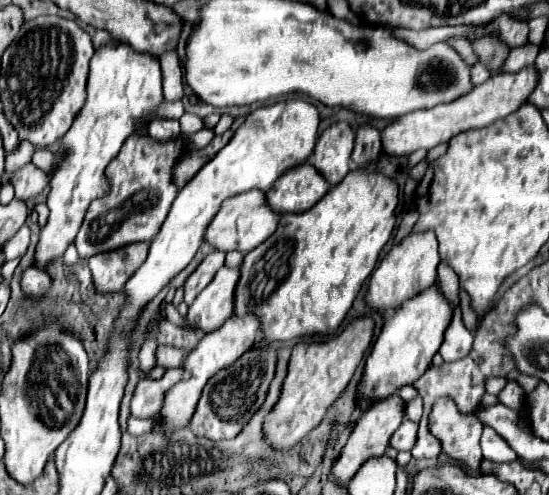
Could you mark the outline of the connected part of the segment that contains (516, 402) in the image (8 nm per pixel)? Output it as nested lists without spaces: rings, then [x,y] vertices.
[[[508,381],[498,397],[500,397],[500,403],[508,405],[510,409],[520,409],[522,403],[524,403],[526,393],[524,393],[524,389],[516,381]]]

